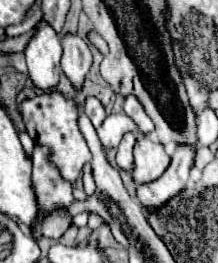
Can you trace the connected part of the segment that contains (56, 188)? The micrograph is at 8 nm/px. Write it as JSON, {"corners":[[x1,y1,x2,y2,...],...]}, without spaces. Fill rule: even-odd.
{"corners":[[34,146,34,156,32,156,32,186,36,186,36,202,40,202,40,220,44,220,44,216,46,216,46,214,50,214,50,212,52,212,54,208,65,208,69,212,69,214,72,216,72,210,68,210,68,208,70,208,70,206,72,206,74,202,82,202,82,201,74,200,71,194,71,184,69,184,68,182,64,182,60,174,56,172,56,168,54,168,54,166,52,166,52,164,50,164,50,162,46,160,46,156,48,156,48,148,42,148,42,146]]}

